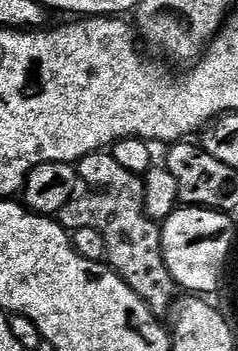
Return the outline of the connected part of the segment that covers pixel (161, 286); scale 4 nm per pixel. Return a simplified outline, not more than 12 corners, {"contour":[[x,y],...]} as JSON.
{"contour":[[102,151],[59,215],[117,241],[112,268],[159,319],[177,285],[142,180]]}

